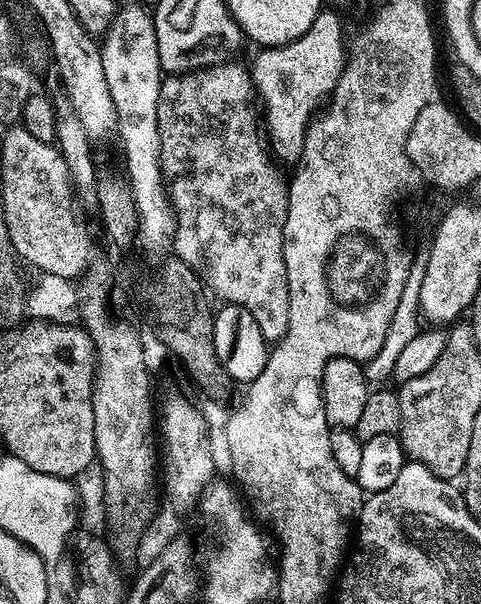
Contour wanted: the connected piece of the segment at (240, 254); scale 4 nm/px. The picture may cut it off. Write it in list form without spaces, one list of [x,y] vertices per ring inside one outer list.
[[[223,64],[164,76],[159,87],[159,166],[175,212],[173,253],[192,268],[212,294],[220,297],[220,302],[245,307],[257,319],[263,338],[274,343],[289,327],[289,287],[283,254],[289,181],[269,148],[250,72],[244,66]]]

